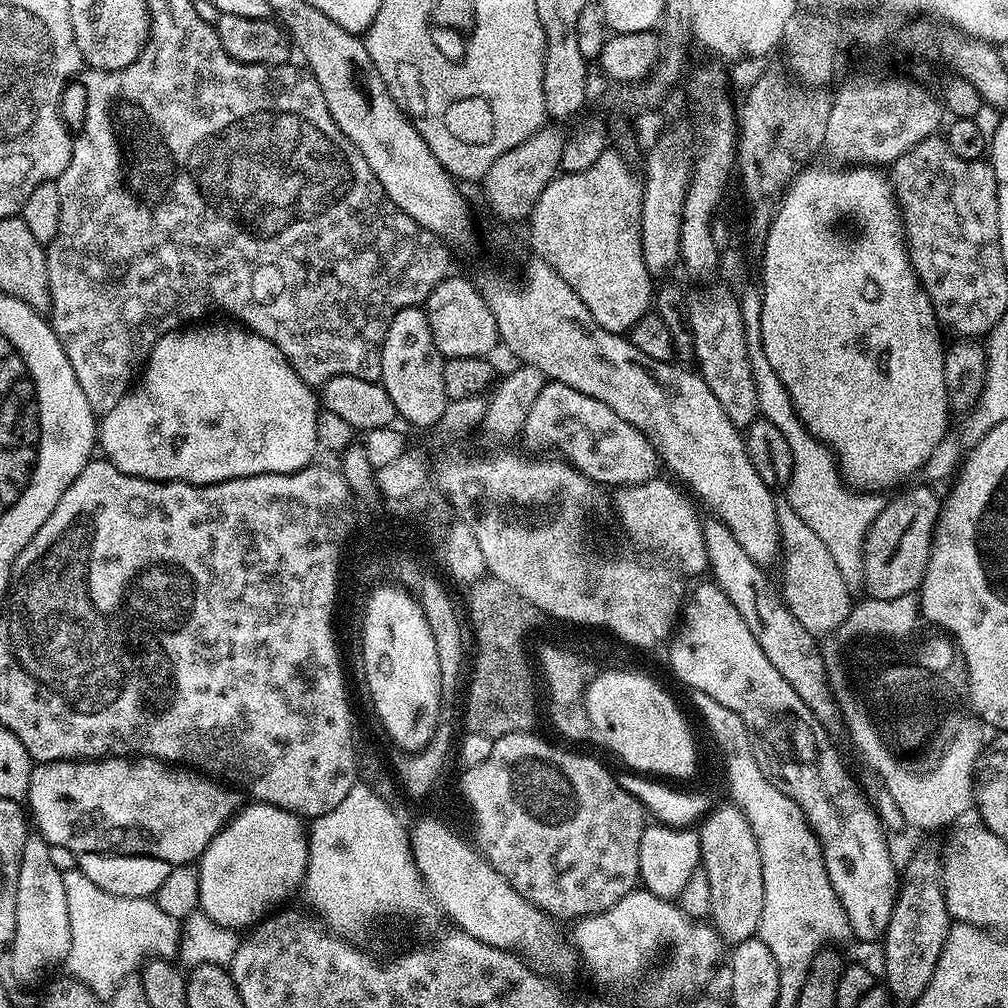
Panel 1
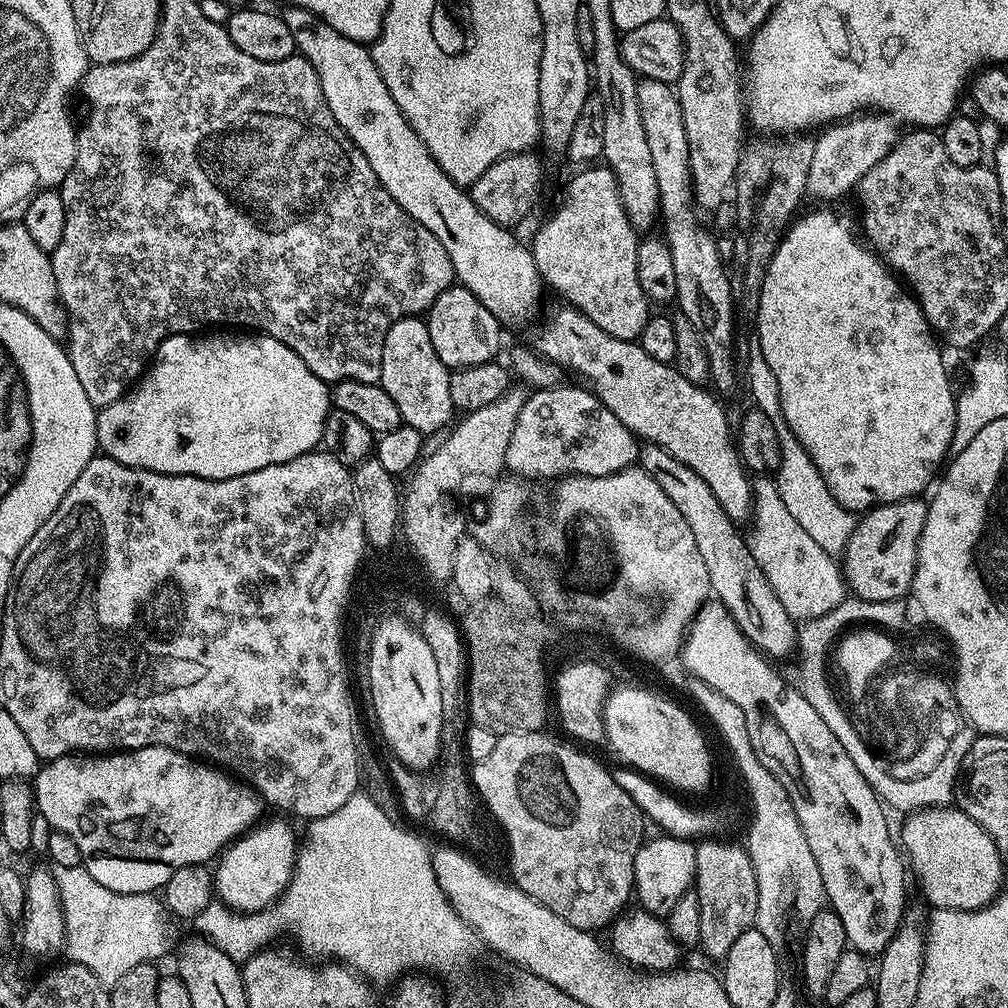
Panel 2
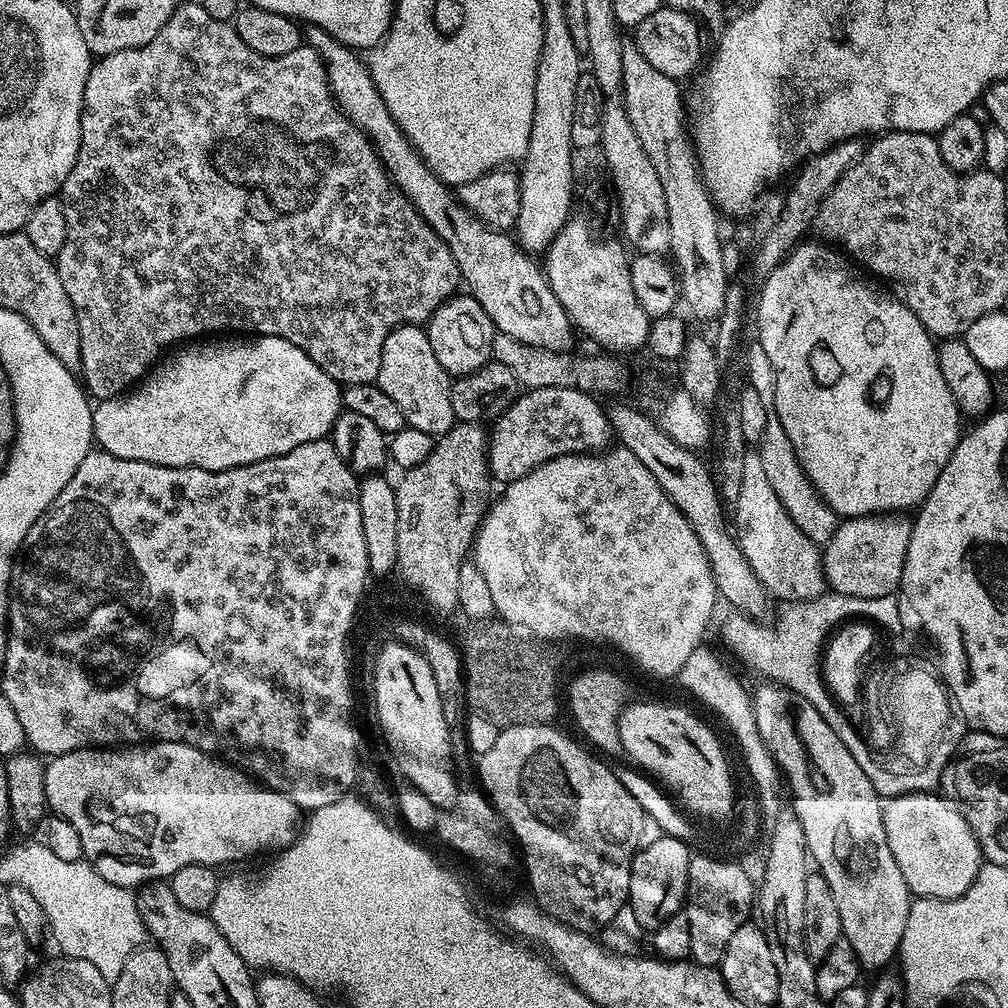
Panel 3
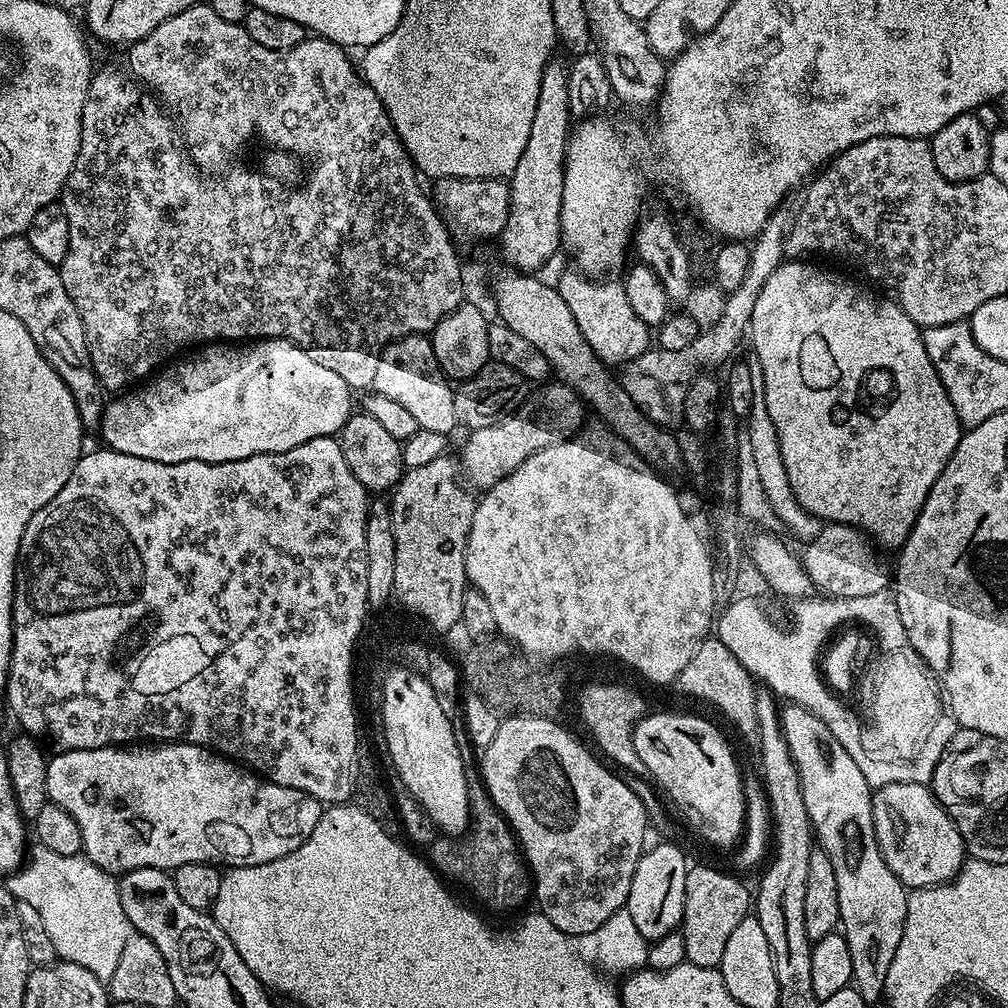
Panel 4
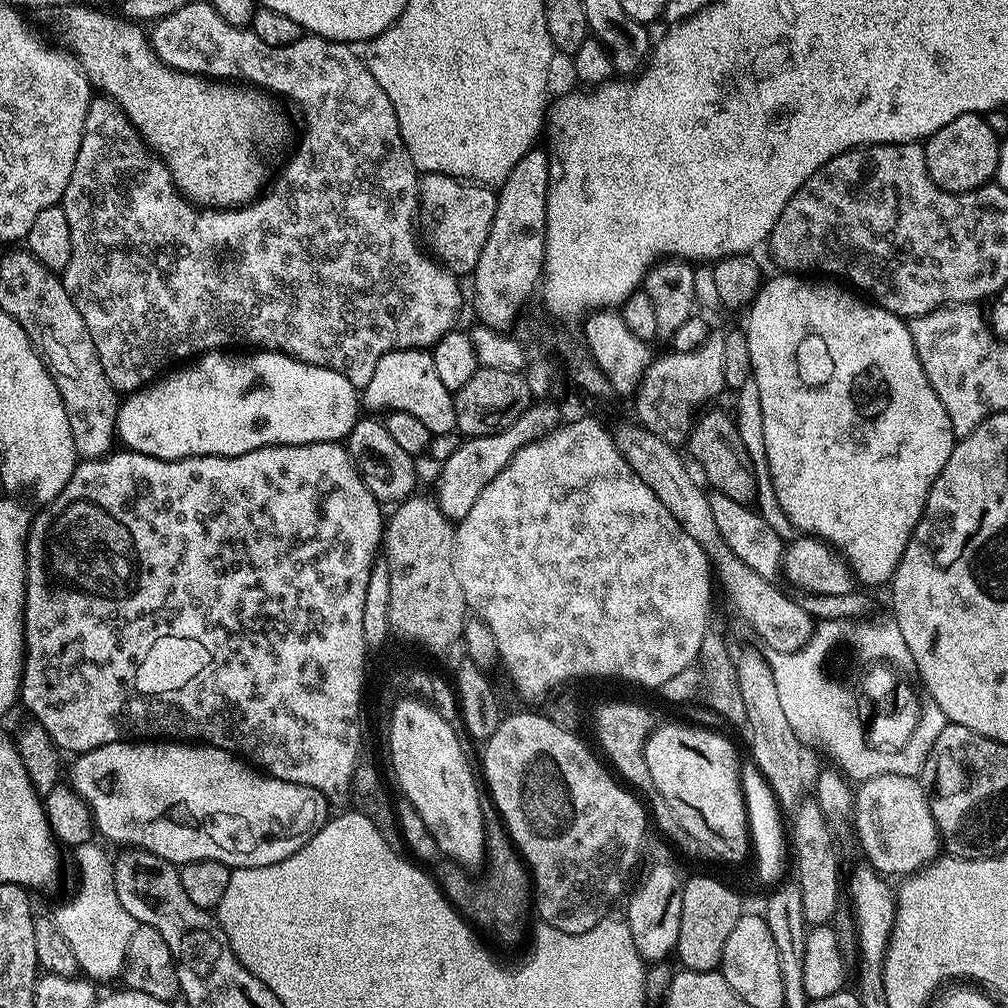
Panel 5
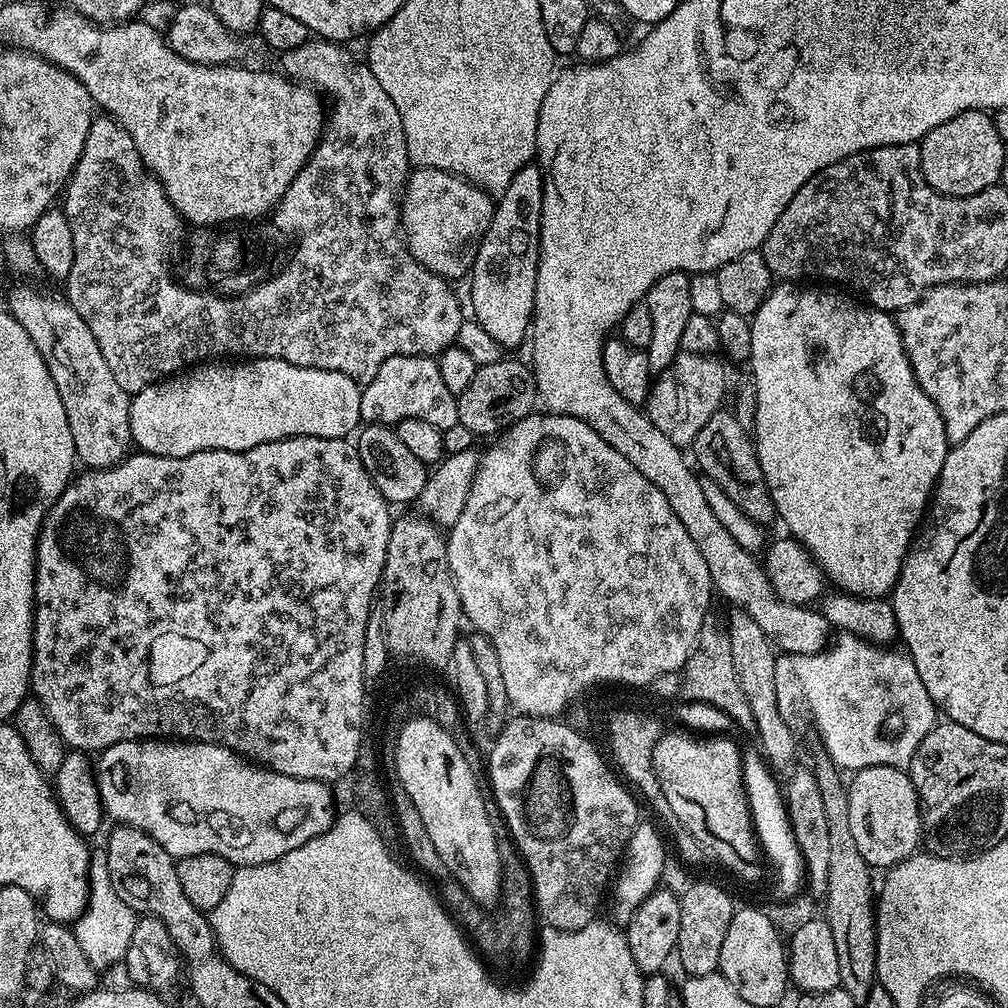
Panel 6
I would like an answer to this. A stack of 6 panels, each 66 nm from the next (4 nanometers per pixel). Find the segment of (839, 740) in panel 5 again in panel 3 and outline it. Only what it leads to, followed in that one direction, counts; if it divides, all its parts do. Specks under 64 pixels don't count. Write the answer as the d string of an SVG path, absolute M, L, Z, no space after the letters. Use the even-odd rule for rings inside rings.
M825 594L803 600L800 603L785 603L780 617L776 620L776 628L767 628L767 623L751 620L749 616L739 614L728 614L724 620L724 640L740 655L740 660L748 668L764 675L765 681L779 684L781 688L788 688L791 692L797 692L802 698L806 698L826 718L830 730L842 738L846 750L854 754L859 764L866 765L866 753L860 748L856 736L852 736L852 728L840 720L840 712L836 707L828 704L824 697L822 682L820 681L820 661L822 659L822 640L816 637L816 628L821 628L821 633L827 634L833 631L834 623L828 616L816 616L816 612L833 612L834 615L844 615L844 618L863 618L865 621L885 624L887 621L898 622L900 617L899 597L894 594L883 595L882 598L850 598L849 596L837 596Z

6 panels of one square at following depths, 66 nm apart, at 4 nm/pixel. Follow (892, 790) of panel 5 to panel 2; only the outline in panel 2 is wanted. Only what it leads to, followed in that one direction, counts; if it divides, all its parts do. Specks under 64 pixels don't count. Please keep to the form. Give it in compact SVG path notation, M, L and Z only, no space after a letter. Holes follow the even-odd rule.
M924 806L898 828L898 840L907 863L916 871L920 888L933 909L949 908L963 912L977 912L995 900L1004 880L1005 861L998 854L998 846L962 810L948 806Z

